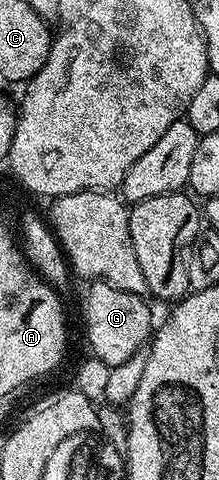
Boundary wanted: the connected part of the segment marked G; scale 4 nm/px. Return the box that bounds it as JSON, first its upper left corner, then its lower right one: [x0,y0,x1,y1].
[85,279,154,367]

